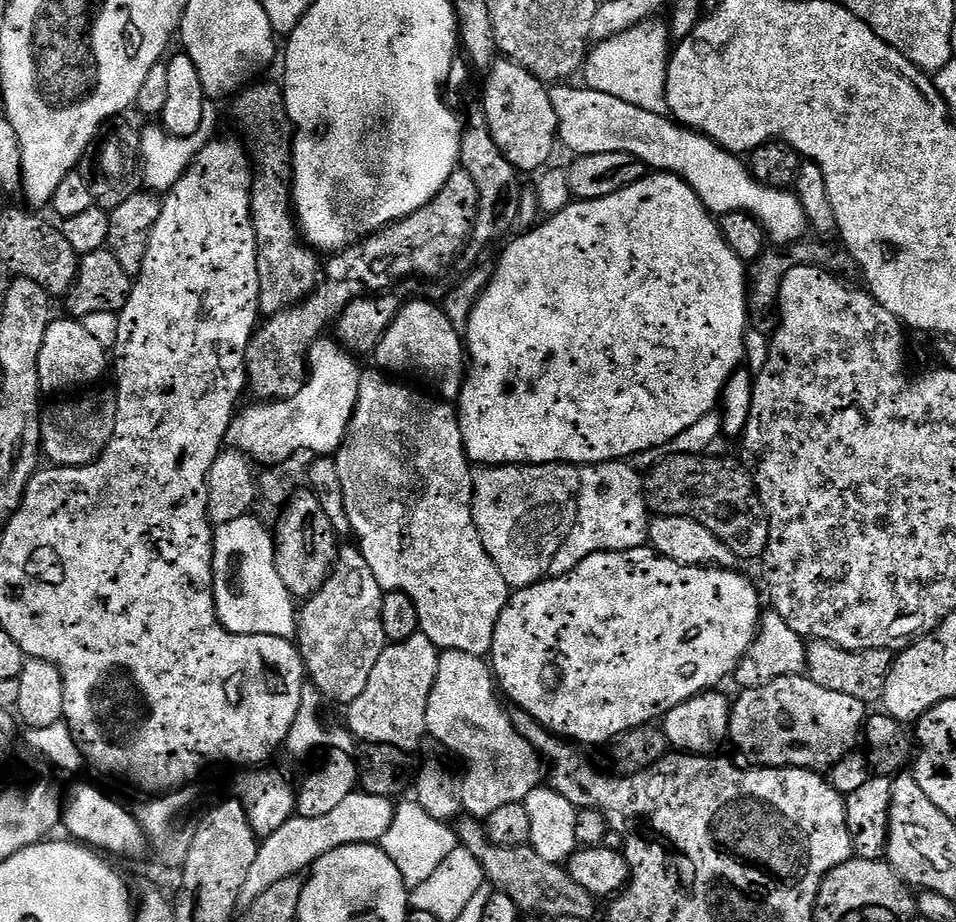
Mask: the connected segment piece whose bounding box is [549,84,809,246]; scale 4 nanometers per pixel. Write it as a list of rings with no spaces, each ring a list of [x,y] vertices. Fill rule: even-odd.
[[[556,84],[549,89],[551,105],[558,118],[558,138],[573,155],[630,153],[653,171],[671,172],[683,177],[698,194],[699,200],[713,215],[721,216],[734,210],[750,212],[758,217],[769,239],[778,246],[802,240],[808,232],[808,218],[800,199],[789,189],[768,187],[752,175],[739,155],[728,152],[707,135],[696,132],[668,116],[641,110],[620,98],[587,86],[570,88]]]

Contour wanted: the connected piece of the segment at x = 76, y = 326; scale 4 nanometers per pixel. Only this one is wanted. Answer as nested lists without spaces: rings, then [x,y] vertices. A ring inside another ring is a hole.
[[[65,316],[66,318],[57,317],[46,330],[46,337],[42,342],[41,353],[38,356],[38,378],[41,393],[45,395],[54,394],[74,386],[88,384],[103,376],[104,372],[109,371],[110,356],[108,350],[102,346],[95,337],[86,330],[83,321]]]

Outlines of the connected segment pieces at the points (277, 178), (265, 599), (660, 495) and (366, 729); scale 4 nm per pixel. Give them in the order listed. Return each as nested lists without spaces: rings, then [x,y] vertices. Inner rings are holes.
[[[253,83],[245,87],[235,97],[236,103],[236,124],[244,131],[243,139],[249,145],[256,144],[260,156],[264,159],[264,165],[260,172],[255,173],[254,187],[252,189],[252,221],[256,231],[256,245],[258,246],[258,276],[260,278],[260,310],[265,317],[277,316],[285,308],[292,308],[309,296],[312,289],[316,287],[321,275],[321,261],[316,261],[317,253],[302,239],[302,233],[298,227],[298,221],[294,215],[294,205],[290,191],[290,180],[280,169],[279,156],[289,151],[290,132],[287,112],[284,111],[284,94],[279,83],[260,84]]]
[[[256,514],[234,518],[234,522],[226,522],[215,529],[212,549],[212,597],[221,626],[235,636],[273,636],[292,640],[298,632],[298,604],[290,590],[286,590],[282,578],[278,578],[276,542],[269,525],[267,528]]]
[[[682,453],[658,461],[646,472],[643,482],[644,497],[656,516],[685,516],[694,522],[702,522],[702,526],[718,534],[718,538],[722,538],[722,542],[726,542],[726,546],[730,546],[730,550],[741,561],[759,561],[763,557],[768,548],[768,515],[756,492],[752,475],[739,459]]]
[[[417,634],[389,643],[384,653],[378,658],[378,666],[370,673],[370,682],[366,682],[366,690],[358,694],[353,704],[347,705],[348,721],[346,727],[353,733],[355,739],[370,744],[389,744],[395,748],[401,748],[409,754],[415,753],[423,745],[426,739],[428,727],[426,726],[426,706],[430,702],[430,694],[434,690],[434,682],[438,678],[438,662],[441,649],[430,642],[423,634]]]

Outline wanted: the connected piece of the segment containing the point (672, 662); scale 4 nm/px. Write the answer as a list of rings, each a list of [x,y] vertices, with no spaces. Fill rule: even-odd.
[[[648,546],[635,548],[629,552],[599,552],[586,558],[577,568],[570,570],[564,576],[552,576],[539,580],[537,584],[513,591],[509,595],[508,604],[502,610],[498,618],[498,626],[494,630],[490,667],[503,695],[509,701],[512,699],[519,711],[530,713],[545,728],[577,745],[604,743],[607,745],[616,737],[623,736],[625,732],[640,730],[651,725],[655,721],[652,720],[655,716],[663,717],[671,708],[694,698],[698,693],[723,685],[720,683],[727,676],[729,679],[735,673],[740,659],[748,654],[749,646],[756,641],[761,615],[760,596],[756,593],[755,586],[740,573],[740,570],[715,566],[695,568],[689,564],[679,564]]]

